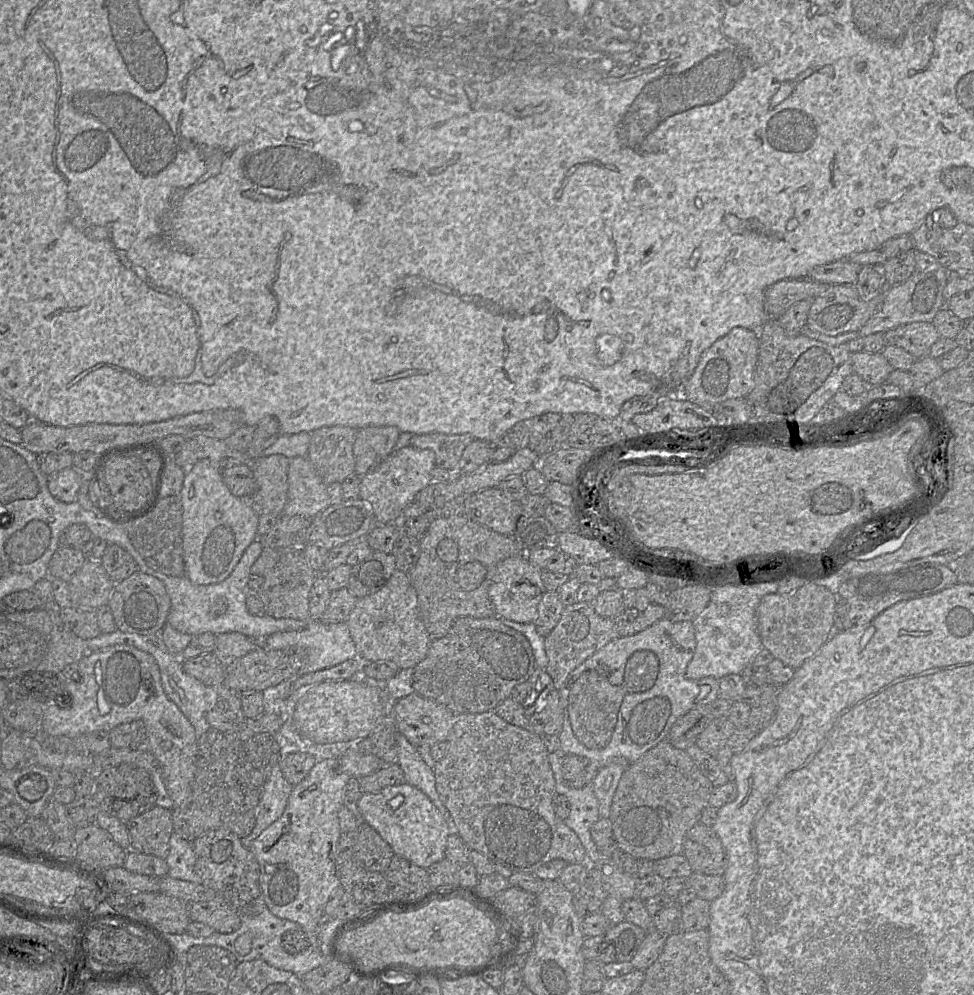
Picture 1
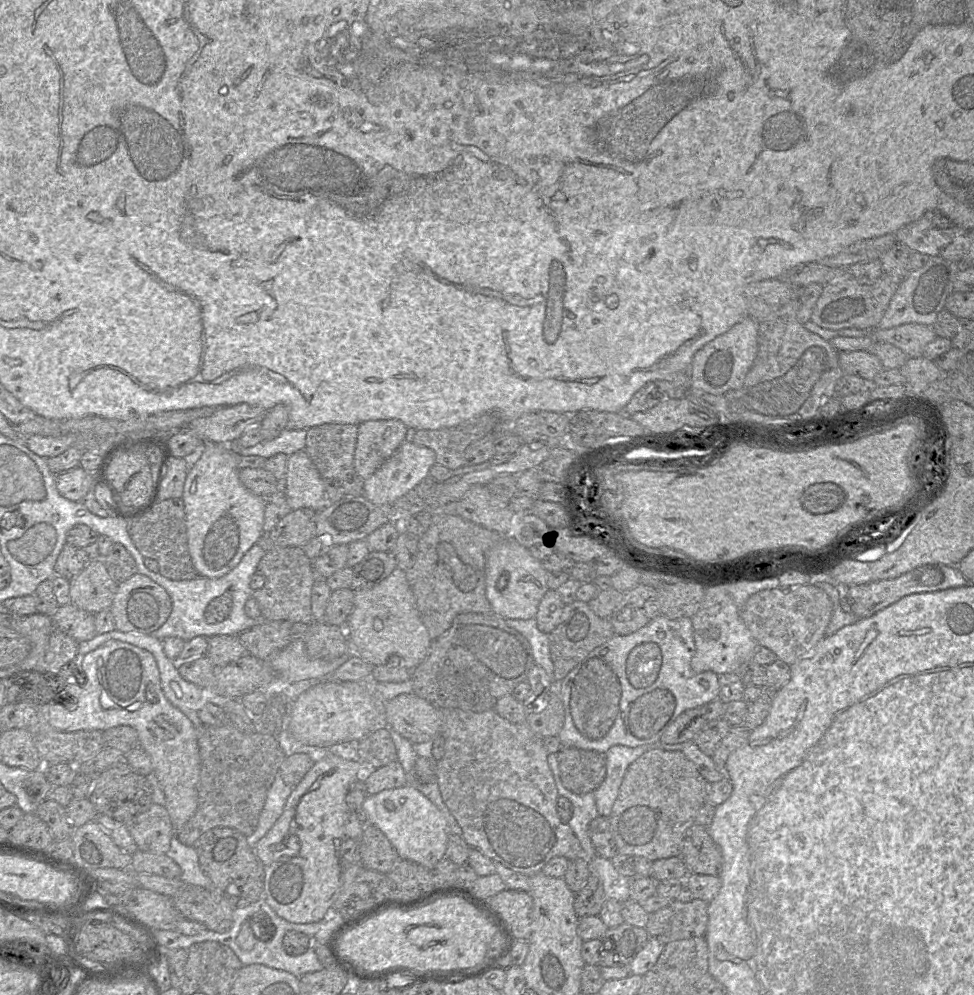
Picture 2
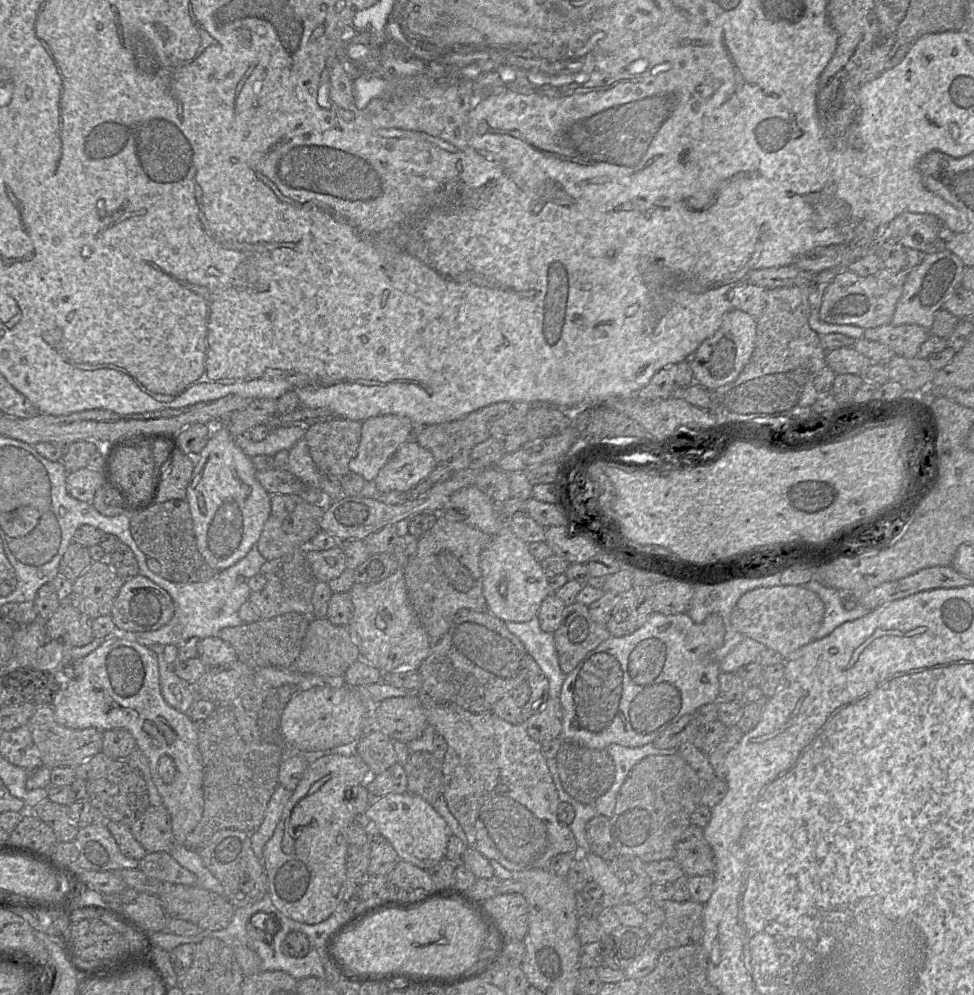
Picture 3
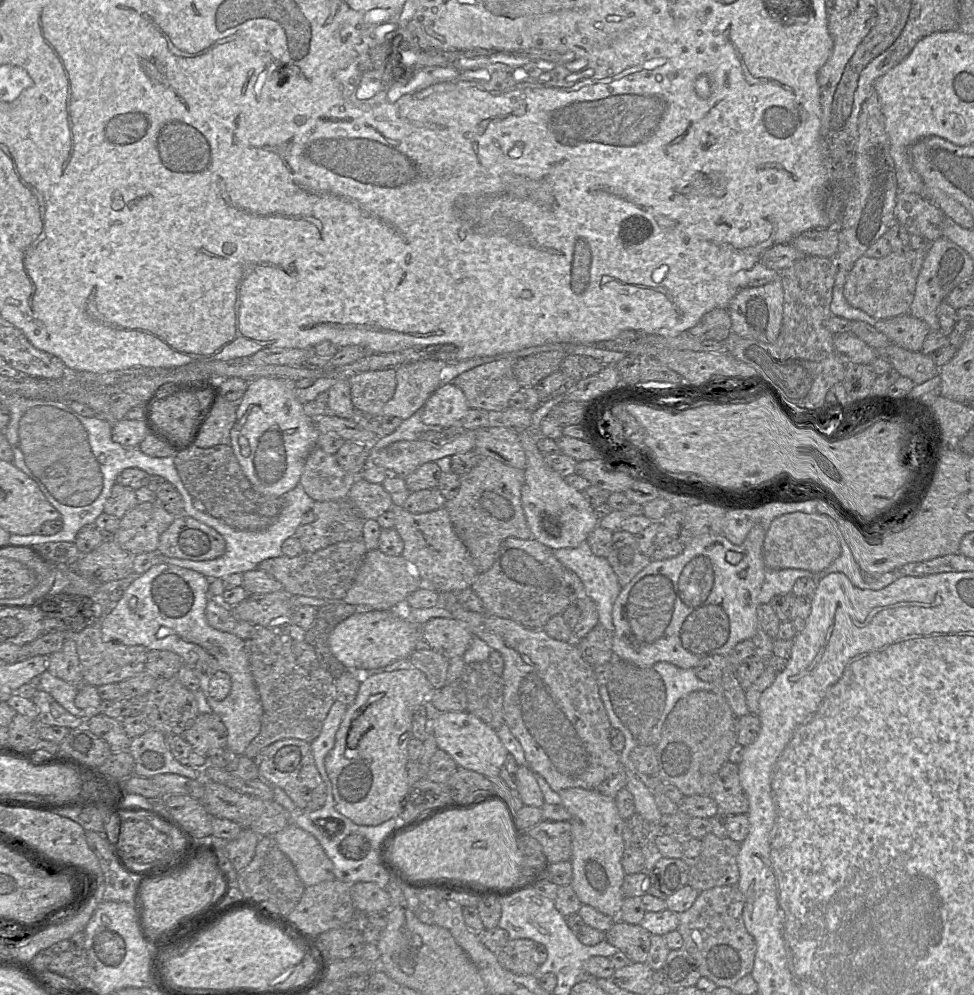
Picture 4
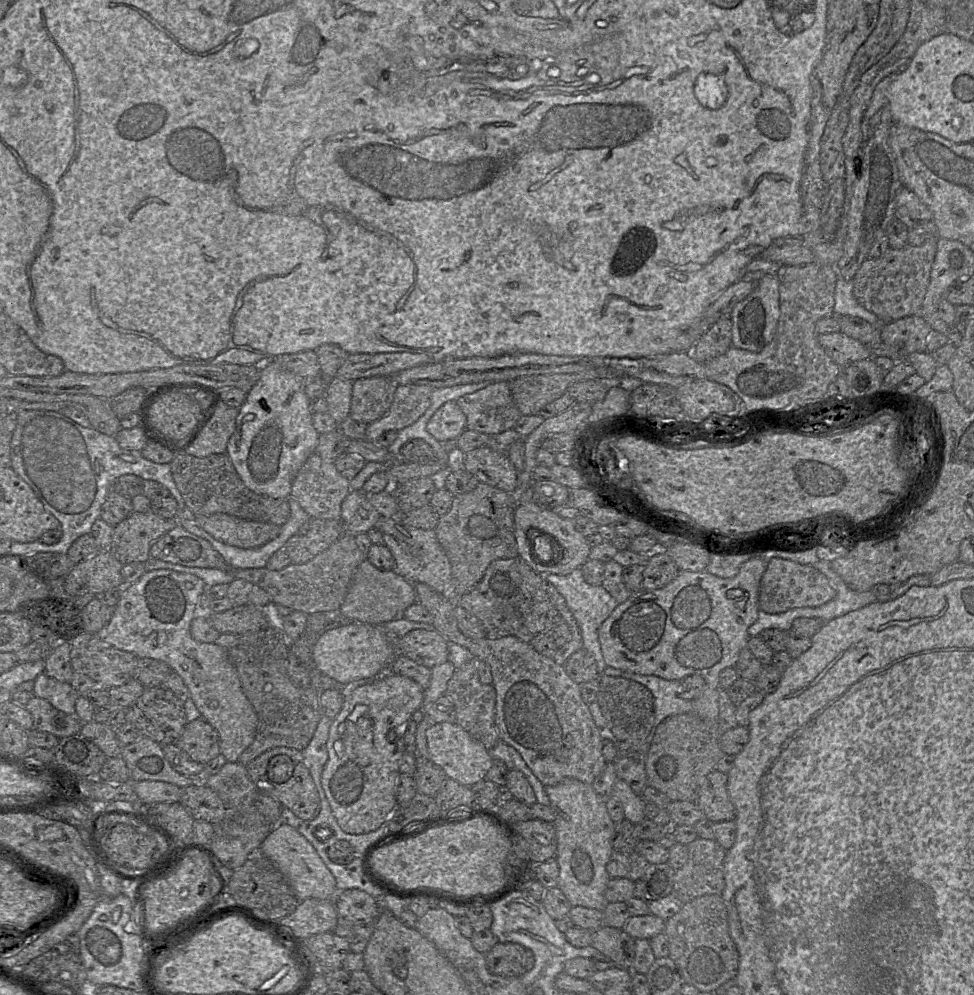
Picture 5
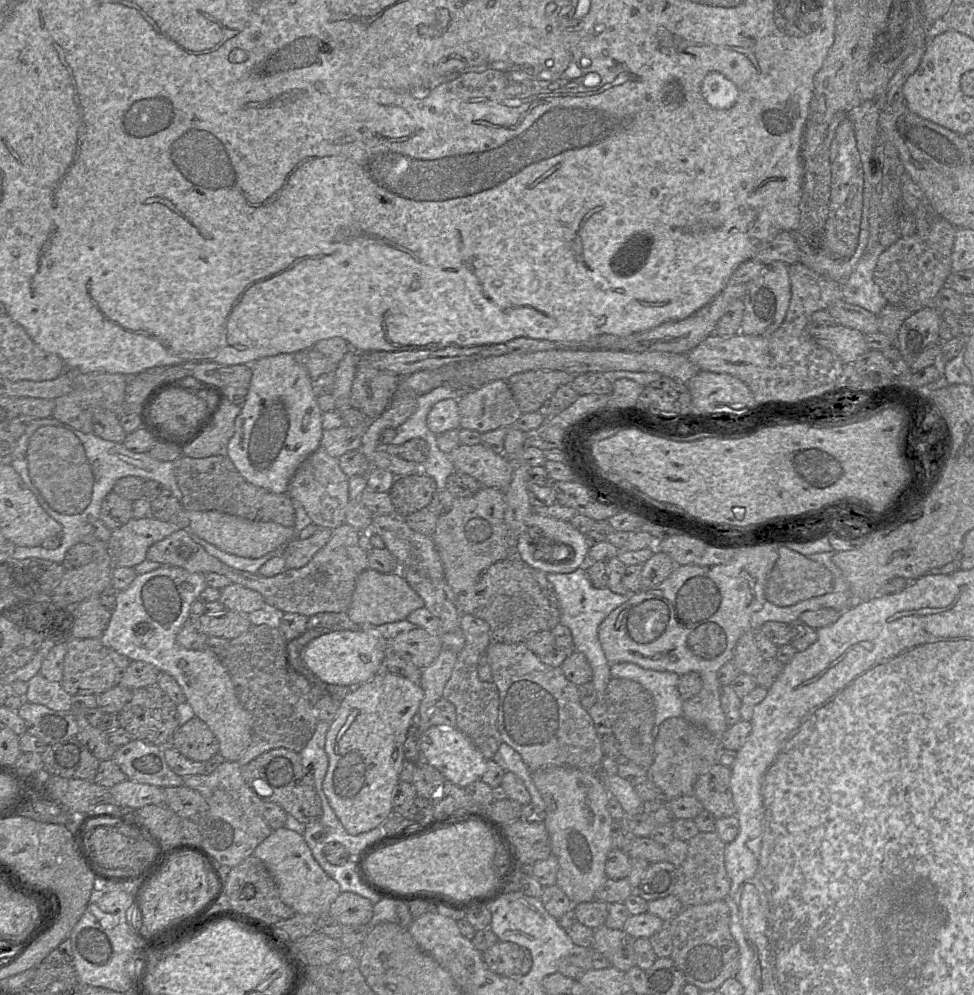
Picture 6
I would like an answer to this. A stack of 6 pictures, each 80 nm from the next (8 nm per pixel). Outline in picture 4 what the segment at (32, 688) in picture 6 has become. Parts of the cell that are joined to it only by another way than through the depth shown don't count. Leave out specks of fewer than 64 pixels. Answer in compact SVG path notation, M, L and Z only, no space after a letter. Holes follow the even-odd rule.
M47 670L38 676L37 690L50 694L57 703L74 716L88 719L98 714L98 708L86 710L77 708L75 698L79 687L56 677Z

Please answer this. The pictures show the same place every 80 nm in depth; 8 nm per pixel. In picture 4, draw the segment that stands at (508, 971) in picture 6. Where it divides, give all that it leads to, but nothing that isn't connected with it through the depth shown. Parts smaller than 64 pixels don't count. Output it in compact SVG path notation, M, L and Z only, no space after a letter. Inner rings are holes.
M510 939L496 954L500 965L515 975L533 975L546 957L542 944L528 939Z

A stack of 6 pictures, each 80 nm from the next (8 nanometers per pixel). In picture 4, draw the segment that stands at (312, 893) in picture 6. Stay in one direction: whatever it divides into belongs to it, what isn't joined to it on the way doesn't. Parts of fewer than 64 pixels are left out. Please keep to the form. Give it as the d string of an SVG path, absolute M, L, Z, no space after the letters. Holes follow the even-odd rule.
M289 823L273 840L290 859L305 887L335 879L333 863L310 833Z

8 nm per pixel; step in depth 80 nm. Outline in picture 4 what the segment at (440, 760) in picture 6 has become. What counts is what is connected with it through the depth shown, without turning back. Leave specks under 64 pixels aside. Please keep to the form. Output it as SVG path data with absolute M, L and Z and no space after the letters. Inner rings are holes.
M430 703L424 704L420 708L425 708L427 718L432 722L432 734L435 737L437 746L445 751L457 764L457 768L472 770L484 775L487 778L499 776L500 770L506 760L508 753L505 746L501 742L497 730L485 723L479 717L467 711L439 712L433 708Z

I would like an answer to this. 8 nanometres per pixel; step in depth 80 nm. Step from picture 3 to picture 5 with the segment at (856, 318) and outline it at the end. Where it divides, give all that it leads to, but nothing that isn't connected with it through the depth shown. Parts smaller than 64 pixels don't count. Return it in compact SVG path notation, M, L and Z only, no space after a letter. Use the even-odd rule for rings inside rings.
M938 236L920 246L906 244L901 249L890 249L882 257L866 259L853 277L853 295L868 311L875 314L878 322L885 324L903 317L918 315L930 281L932 264L937 252Z

